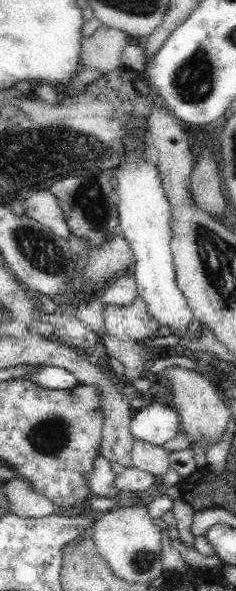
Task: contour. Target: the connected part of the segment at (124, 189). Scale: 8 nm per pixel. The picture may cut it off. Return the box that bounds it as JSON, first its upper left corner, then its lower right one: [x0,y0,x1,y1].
[114,153,195,336]

